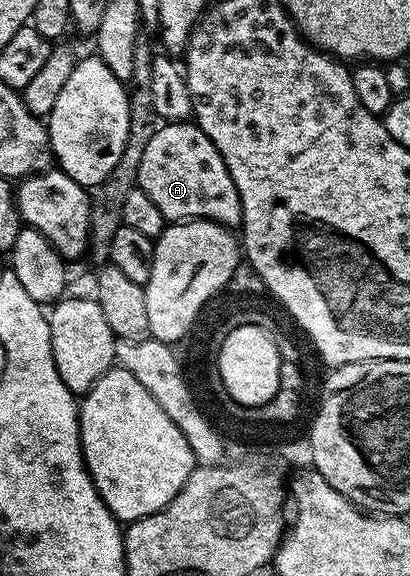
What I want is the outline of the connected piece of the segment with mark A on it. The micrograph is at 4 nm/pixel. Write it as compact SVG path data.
M192 121L157 126L154 137L146 144L142 165L138 165L136 186L162 209L168 221L210 219L232 229L242 220L238 189L226 169L226 161L222 161L222 153L218 153L214 141Z

